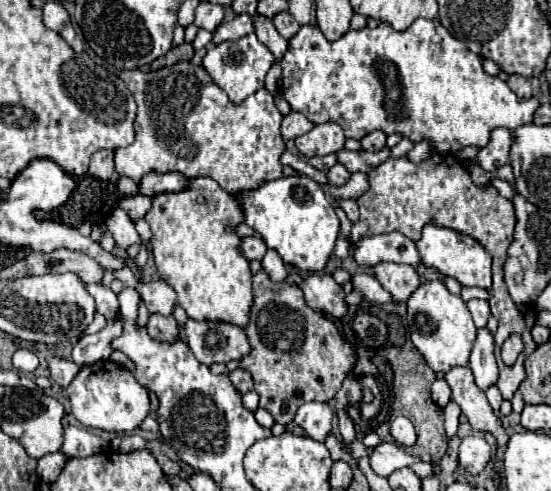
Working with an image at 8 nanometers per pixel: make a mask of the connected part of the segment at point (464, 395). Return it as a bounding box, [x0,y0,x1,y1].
[445,367,509,447]

